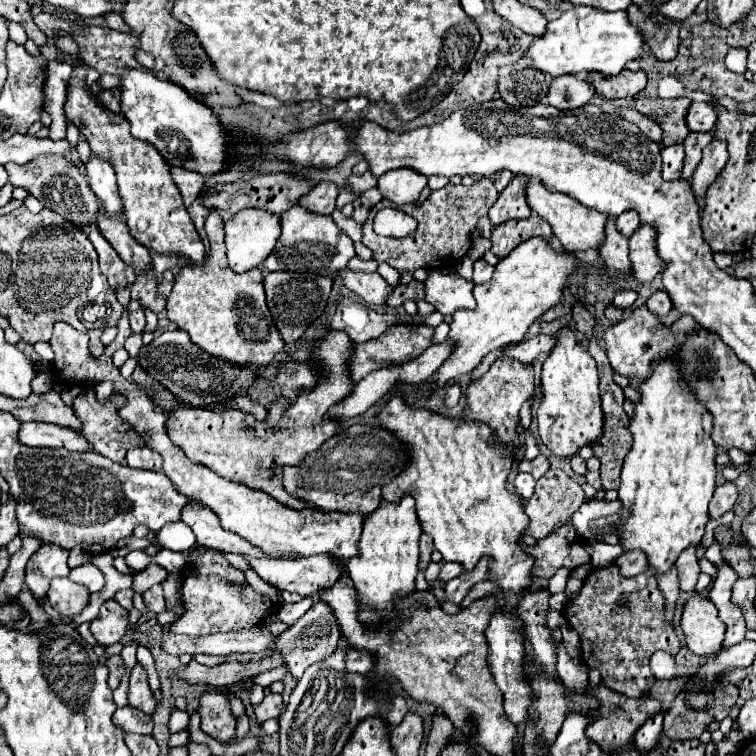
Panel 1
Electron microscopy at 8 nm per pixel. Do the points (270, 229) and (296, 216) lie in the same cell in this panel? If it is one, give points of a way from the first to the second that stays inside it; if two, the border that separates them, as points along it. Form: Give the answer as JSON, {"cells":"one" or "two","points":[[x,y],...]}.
{"cells":"two","points":[[262,268],[263,263],[266,261],[266,258],[268,258],[268,256],[274,251],[274,248],[276,247],[278,240],[280,239],[280,217]]}

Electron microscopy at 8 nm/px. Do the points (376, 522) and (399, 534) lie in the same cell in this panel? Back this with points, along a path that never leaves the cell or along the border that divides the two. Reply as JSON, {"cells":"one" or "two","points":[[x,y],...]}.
{"cells":"one","points":[[387,529]]}

